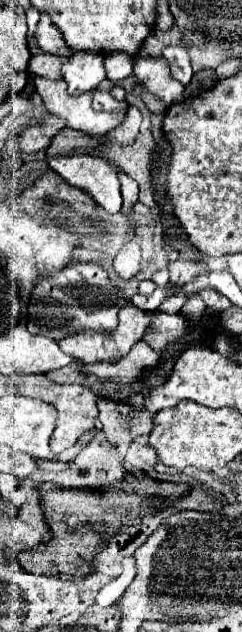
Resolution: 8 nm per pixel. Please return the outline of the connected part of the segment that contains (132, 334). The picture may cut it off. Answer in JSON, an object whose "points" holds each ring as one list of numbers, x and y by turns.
{"points":[[128,303,120,311,120,323,114,333,94,333,84,331,60,341,60,349,74,357,80,365,94,365,98,361,118,361,142,339,148,325,148,317]]}

